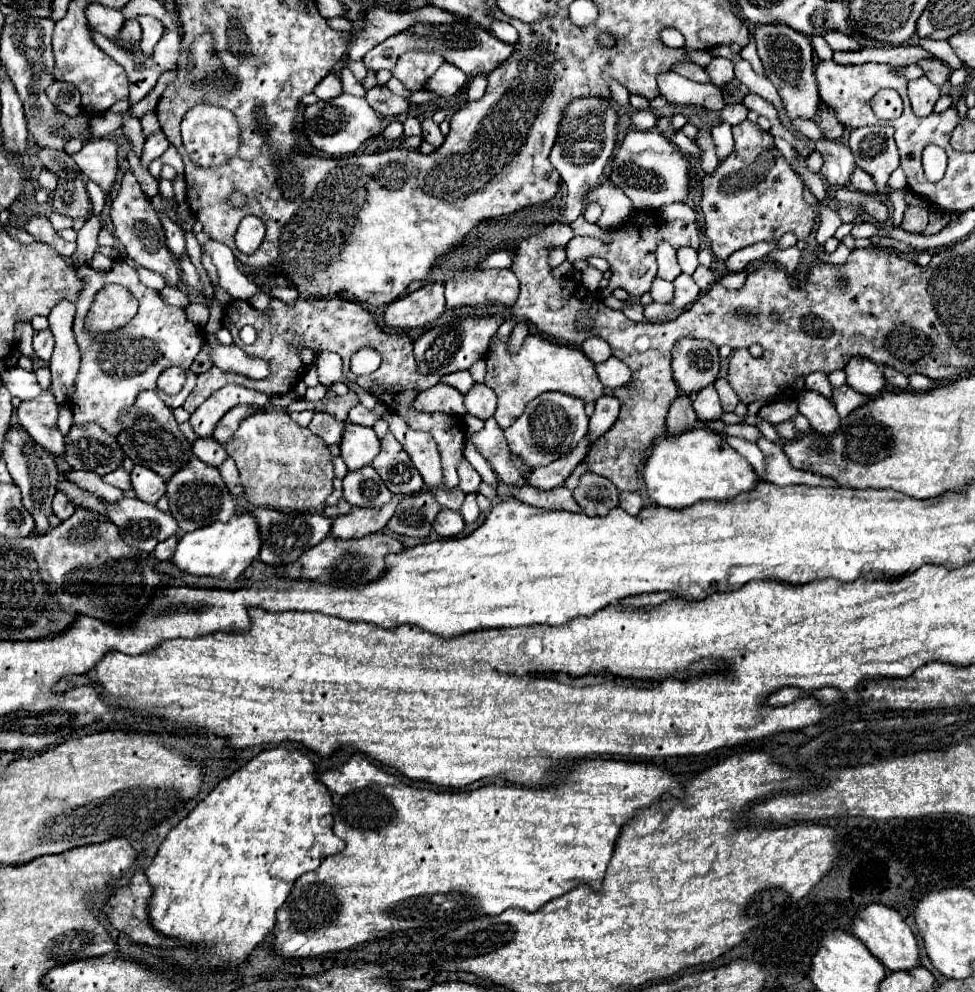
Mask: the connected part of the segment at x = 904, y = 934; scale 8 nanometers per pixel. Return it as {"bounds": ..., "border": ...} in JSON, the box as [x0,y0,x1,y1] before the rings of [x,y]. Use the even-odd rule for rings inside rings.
{"bounds":[853,904,919,972],"border":[[[869,904],[863,910],[859,910],[857,918],[853,920],[853,934],[871,950],[871,954],[891,972],[907,972],[915,966],[919,966],[919,946],[911,932],[911,928],[903,922],[903,918],[881,904]]]}

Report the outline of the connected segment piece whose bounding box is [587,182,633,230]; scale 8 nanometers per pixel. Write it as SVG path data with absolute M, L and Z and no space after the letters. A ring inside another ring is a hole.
M607 182L603 186L591 190L587 198L589 198L589 202L601 204L603 214L597 220L597 226L603 230L621 228L625 222L629 222L629 218L633 214L631 200L627 200L627 196L623 196L623 192L619 192L617 188L611 188L611 184L607 184Z

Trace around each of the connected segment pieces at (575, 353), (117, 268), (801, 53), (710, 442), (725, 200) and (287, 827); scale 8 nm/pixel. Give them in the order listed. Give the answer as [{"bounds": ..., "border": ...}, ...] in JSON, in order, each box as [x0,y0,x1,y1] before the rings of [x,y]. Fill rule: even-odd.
[{"bounds":[485,336,605,430],"border":[[[527,336],[519,354],[509,356],[505,348],[507,340],[495,342],[489,354],[485,356],[487,362],[487,376],[485,384],[495,390],[499,402],[495,410],[495,420],[501,430],[513,424],[525,410],[527,402],[537,398],[543,392],[563,392],[573,398],[581,398],[585,404],[597,402],[605,392],[603,384],[595,372],[595,364],[579,350],[553,344],[541,336]]]},{"bounds":[71,260,203,436],"border":[[[115,260],[111,270],[107,270],[107,272],[99,272],[99,270],[93,270],[91,266],[83,264],[83,266],[77,266],[77,276],[81,278],[81,284],[83,284],[83,288],[77,296],[77,302],[75,302],[77,312],[87,312],[87,300],[93,300],[93,296],[99,292],[99,288],[103,288],[109,282],[125,286],[139,300],[139,312],[121,330],[107,332],[97,338],[87,336],[83,332],[83,324],[81,324],[83,316],[75,314],[73,332],[77,338],[79,350],[81,350],[81,368],[79,368],[79,374],[75,380],[75,394],[71,398],[75,424],[81,426],[81,424],[95,422],[95,424],[103,426],[107,432],[111,432],[113,436],[119,436],[119,432],[123,430],[121,414],[127,408],[131,408],[137,394],[143,390],[155,390],[169,408],[183,406],[183,402],[187,400],[187,396],[191,394],[191,390],[195,388],[195,382],[197,382],[197,374],[189,372],[189,366],[203,346],[203,330],[187,318],[185,308],[167,304],[157,290],[149,290],[147,286],[143,286],[137,276],[137,270],[131,268],[125,260]],[[171,366],[179,366],[179,368],[187,370],[187,382],[177,396],[163,394],[155,384],[159,374]]]},{"bounds":[755,24,819,120],"border":[[[769,24],[769,26],[759,26],[755,32],[755,44],[759,58],[765,66],[767,78],[773,82],[777,88],[783,108],[791,120],[803,118],[803,120],[813,120],[819,110],[819,92],[817,92],[817,80],[815,80],[815,64],[813,64],[813,46],[811,40],[791,28],[785,28],[781,24]]]},{"bounds":[643,428,757,510],"border":[[[693,428],[681,436],[661,438],[649,452],[643,468],[643,480],[647,484],[649,498],[671,510],[685,510],[701,500],[727,502],[757,486],[753,466],[727,444],[723,434],[703,428]]]},{"bounds":[701,120,815,260],"border":[[[743,120],[741,124],[733,126],[733,138],[735,138],[735,148],[733,148],[733,152],[727,156],[727,160],[721,160],[719,166],[717,166],[717,170],[715,170],[713,174],[705,174],[703,180],[701,180],[701,186],[703,186],[703,188],[701,188],[703,214],[705,214],[705,218],[707,218],[707,228],[711,228],[711,250],[713,250],[713,254],[715,254],[717,258],[723,258],[723,260],[725,260],[725,258],[729,258],[729,254],[733,254],[735,250],[741,250],[741,248],[745,248],[745,246],[749,246],[749,244],[763,242],[763,240],[779,240],[785,232],[793,232],[793,234],[797,234],[801,240],[807,238],[809,232],[811,232],[813,226],[815,226],[815,208],[805,202],[805,198],[803,198],[805,186],[803,186],[803,182],[797,178],[797,174],[793,172],[793,168],[789,168],[789,164],[787,164],[787,160],[781,156],[781,152],[775,148],[773,136],[767,134],[767,132],[763,132],[757,124],[753,124],[753,122],[749,122],[749,120]]]},{"bounds":[145,748,345,966],"border":[[[297,748],[263,750],[241,770],[221,780],[159,846],[145,870],[155,890],[149,906],[151,924],[165,936],[205,946],[213,966],[239,966],[273,930],[275,912],[287,900],[295,880],[319,868],[321,858],[343,852],[343,846],[345,842],[333,834],[329,790],[319,782],[313,762]]]}]

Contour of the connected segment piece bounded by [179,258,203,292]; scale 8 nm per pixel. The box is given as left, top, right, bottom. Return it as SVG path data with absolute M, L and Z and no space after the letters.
M181 258L179 260L179 264L181 264L181 270L183 270L183 282L187 284L187 286L191 286L191 288L195 288L197 292L203 292L203 284L199 282L199 274L197 274L197 270L195 270L195 266L191 264L191 260L189 258Z

